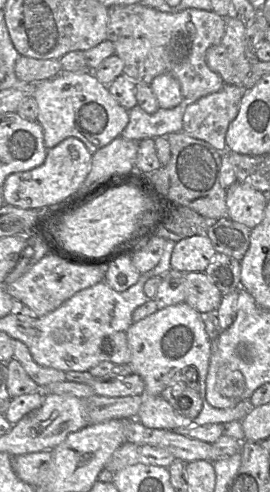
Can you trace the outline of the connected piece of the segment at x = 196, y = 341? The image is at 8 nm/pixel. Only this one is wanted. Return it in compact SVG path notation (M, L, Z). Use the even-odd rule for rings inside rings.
M186 302L168 306L154 314L132 323L127 330L127 343L130 349L130 367L145 383L141 394L141 405L137 420L145 427L152 429L174 430L207 424L225 424L241 421L254 407L249 400L240 401L233 408L218 409L206 400L206 376L209 368L212 342L209 340L203 322L203 316ZM189 367L196 369L199 382L199 395L202 410L194 419L178 414L162 397L165 388L179 381L186 383Z

